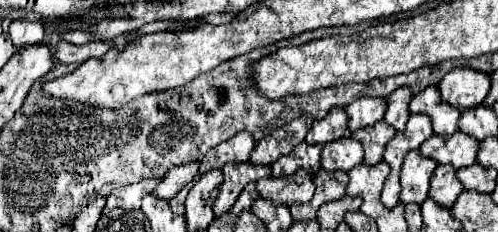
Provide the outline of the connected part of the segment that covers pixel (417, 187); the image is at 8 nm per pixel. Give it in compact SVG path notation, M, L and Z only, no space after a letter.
M419 150L409 152L403 160L403 170L401 170L403 190L399 200L403 204L421 204L427 198L429 178L435 168L437 168L437 162L433 158L421 156Z

